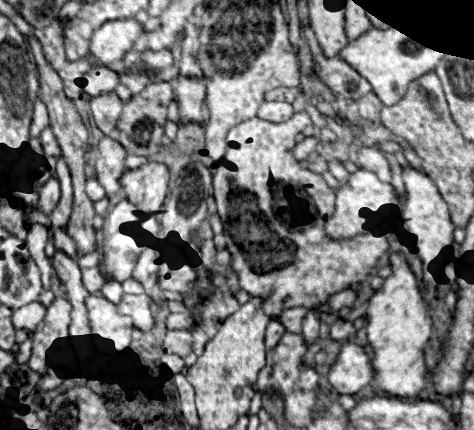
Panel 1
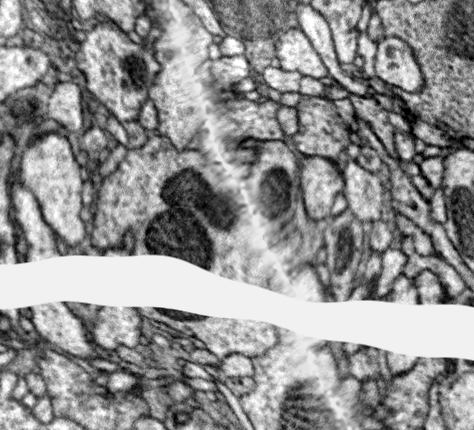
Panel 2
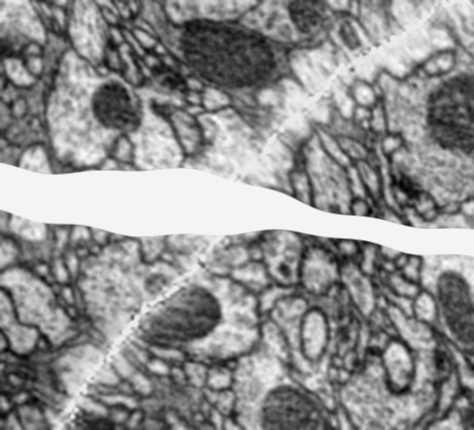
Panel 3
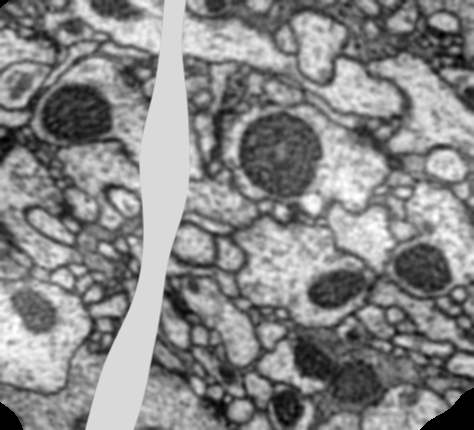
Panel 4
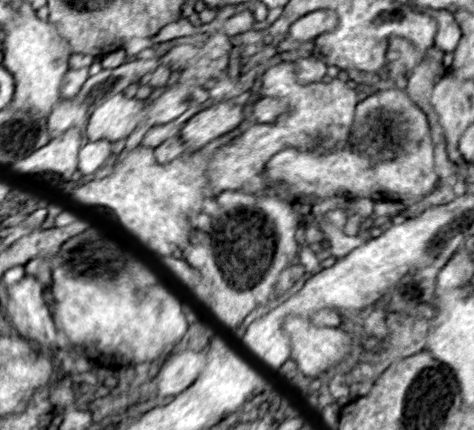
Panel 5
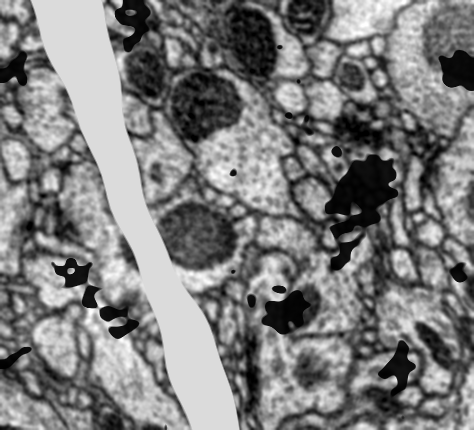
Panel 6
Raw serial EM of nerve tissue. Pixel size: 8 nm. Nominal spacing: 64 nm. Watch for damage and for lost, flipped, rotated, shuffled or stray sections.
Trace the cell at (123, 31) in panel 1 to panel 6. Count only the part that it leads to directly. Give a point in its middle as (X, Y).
(402, 263)

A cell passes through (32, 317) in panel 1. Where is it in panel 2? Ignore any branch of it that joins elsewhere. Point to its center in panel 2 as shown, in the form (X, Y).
(367, 47)

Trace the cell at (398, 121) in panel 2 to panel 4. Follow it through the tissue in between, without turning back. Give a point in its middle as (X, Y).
(24, 330)

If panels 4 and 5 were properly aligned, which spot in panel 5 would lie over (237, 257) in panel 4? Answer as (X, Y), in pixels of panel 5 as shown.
(165, 159)

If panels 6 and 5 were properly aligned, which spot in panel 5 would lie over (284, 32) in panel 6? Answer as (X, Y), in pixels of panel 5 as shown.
(26, 163)

